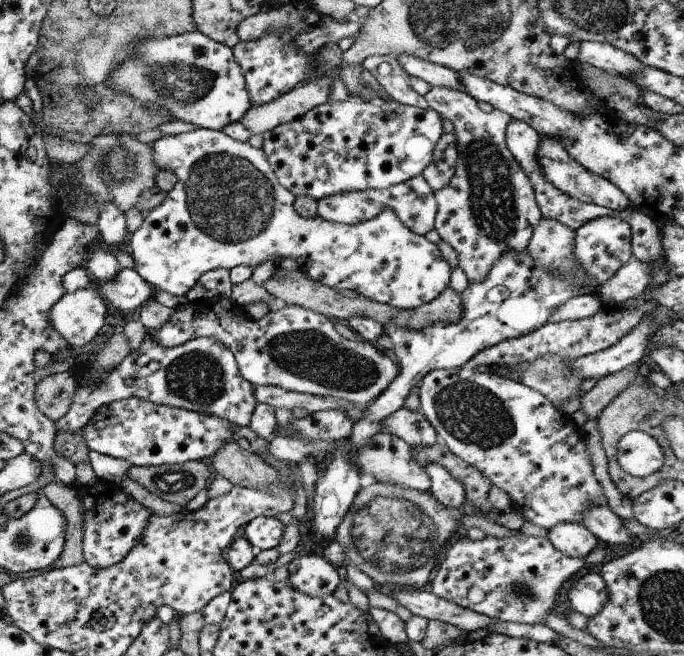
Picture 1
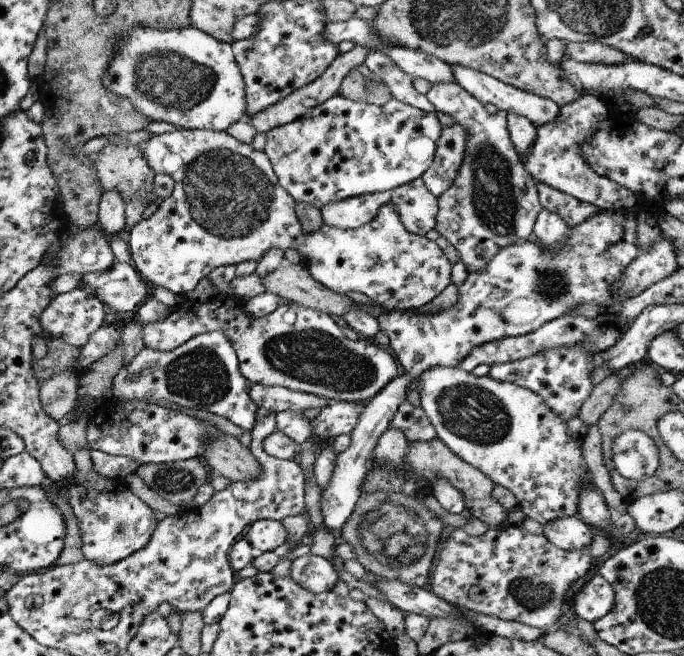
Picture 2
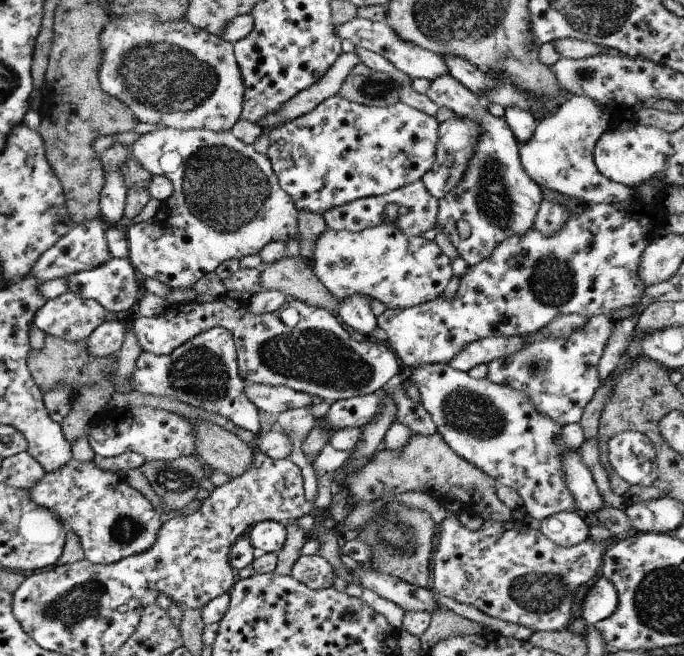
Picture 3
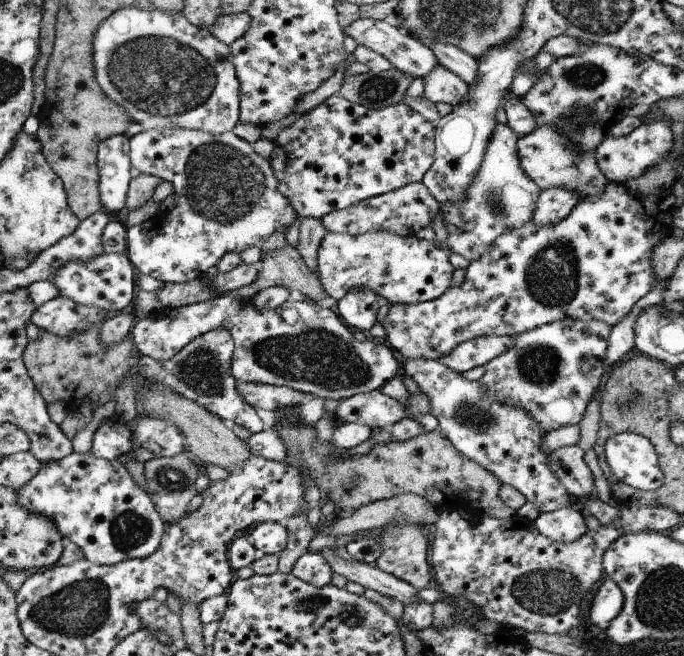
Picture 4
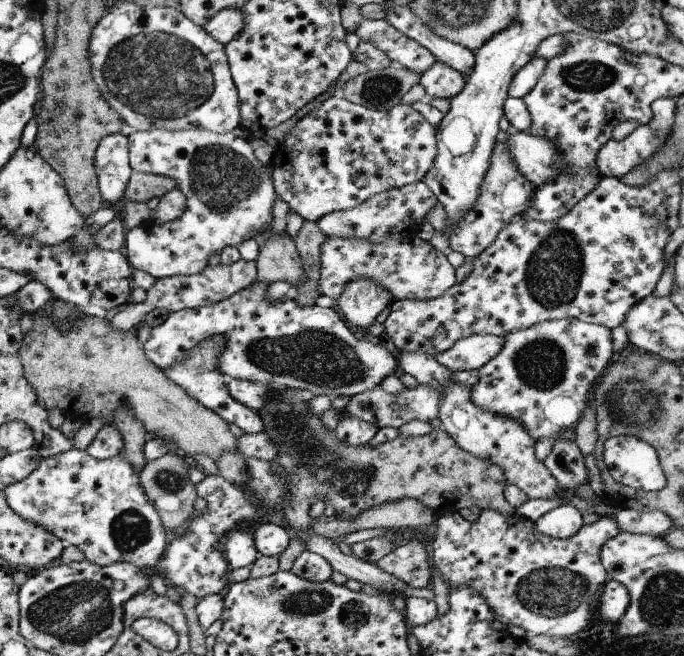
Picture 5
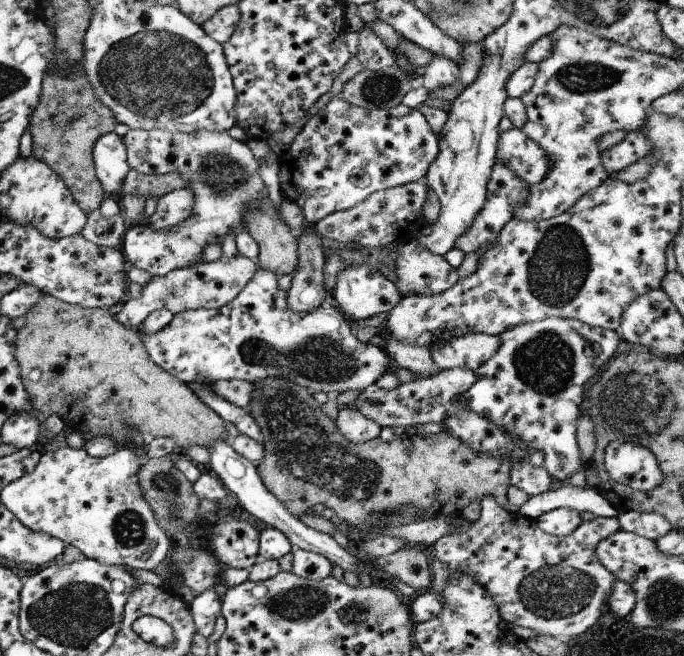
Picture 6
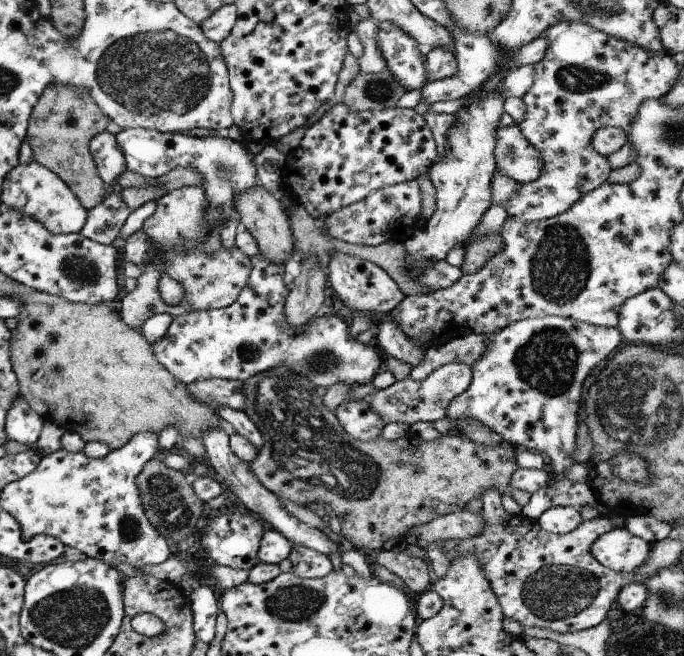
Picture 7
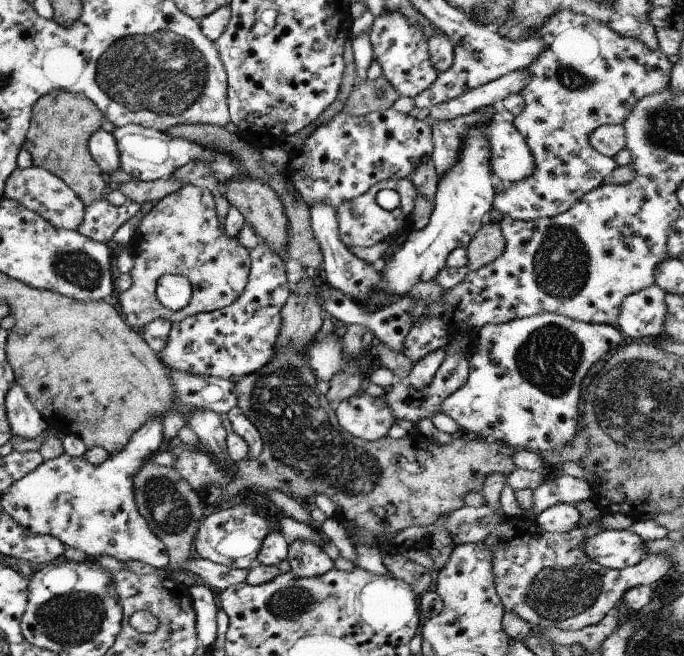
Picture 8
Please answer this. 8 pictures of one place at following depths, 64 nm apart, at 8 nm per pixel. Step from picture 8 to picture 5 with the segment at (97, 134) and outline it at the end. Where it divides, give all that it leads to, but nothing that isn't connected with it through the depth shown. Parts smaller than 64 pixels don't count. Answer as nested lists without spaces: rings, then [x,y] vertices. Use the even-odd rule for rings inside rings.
[[[113,133],[101,138],[94,152],[94,167],[102,202],[103,204],[114,206],[117,209],[119,209],[123,201],[122,196],[124,195],[127,181],[133,173],[131,167],[128,165],[127,143],[126,136],[120,133]]]

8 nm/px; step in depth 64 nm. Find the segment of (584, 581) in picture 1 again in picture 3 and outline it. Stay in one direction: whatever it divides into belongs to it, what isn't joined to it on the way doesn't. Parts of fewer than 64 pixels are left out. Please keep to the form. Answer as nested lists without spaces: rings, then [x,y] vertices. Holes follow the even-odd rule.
[[[598,578],[588,589],[581,601],[578,601],[578,616],[587,625],[594,626],[601,619],[614,613],[618,601],[613,585],[606,578]]]

